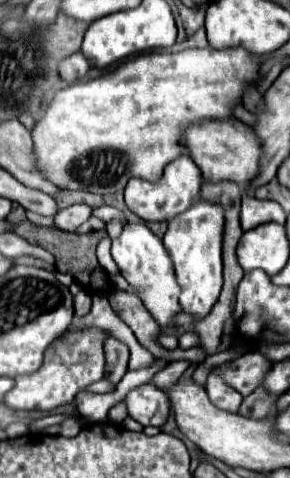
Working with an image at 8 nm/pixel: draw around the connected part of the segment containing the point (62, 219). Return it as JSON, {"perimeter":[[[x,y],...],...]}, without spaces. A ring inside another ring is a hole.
{"perimeter":[[[73,204],[65,210],[59,210],[53,218],[53,226],[63,232],[75,232],[77,226],[87,222],[91,216],[91,208],[87,204]]]}

